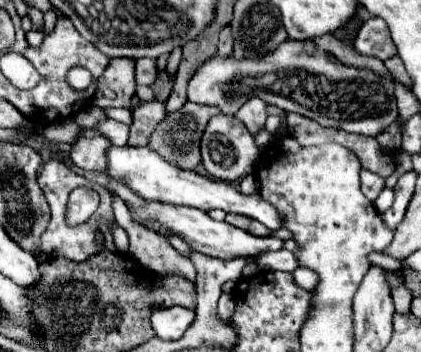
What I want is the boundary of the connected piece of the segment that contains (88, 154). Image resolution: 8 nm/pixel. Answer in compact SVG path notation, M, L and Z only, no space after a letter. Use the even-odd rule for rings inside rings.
M82 129L80 135L76 137L76 141L72 143L70 159L74 161L74 165L78 165L82 169L104 171L106 145L110 145L110 141L106 141L106 137L102 137L100 133L94 133L94 129Z

